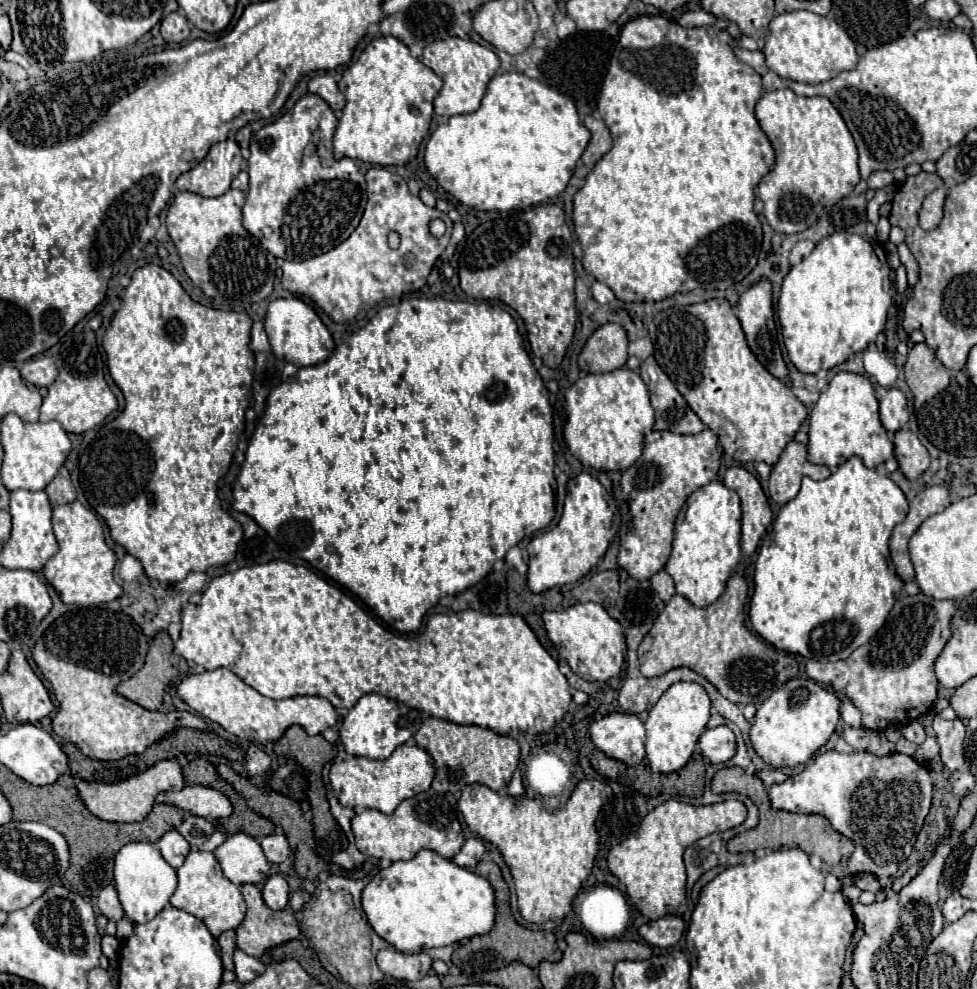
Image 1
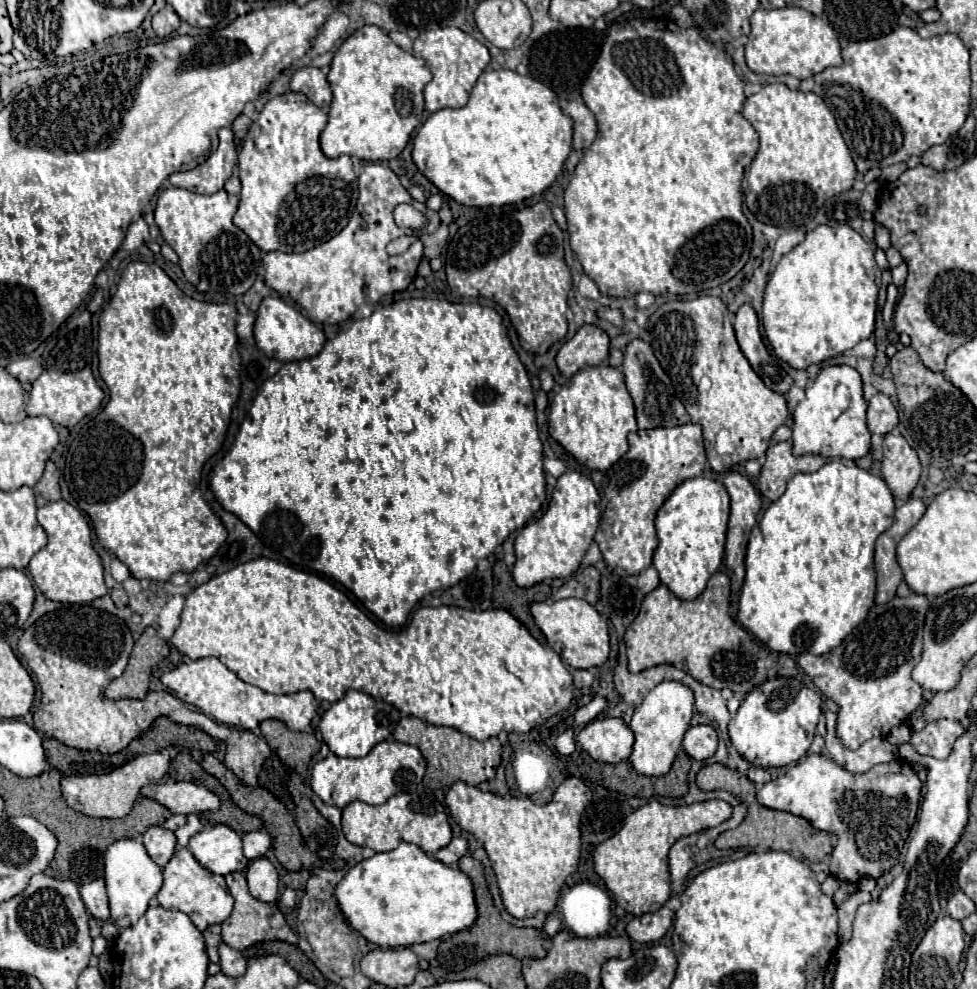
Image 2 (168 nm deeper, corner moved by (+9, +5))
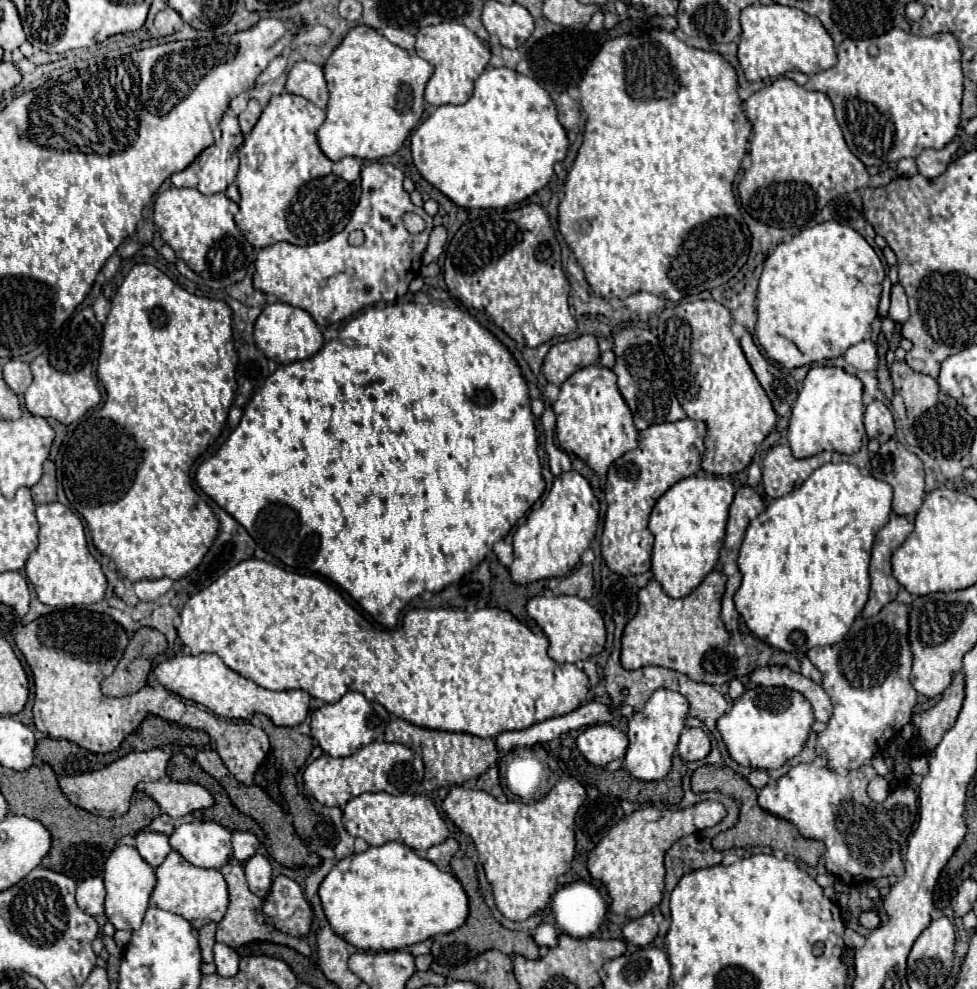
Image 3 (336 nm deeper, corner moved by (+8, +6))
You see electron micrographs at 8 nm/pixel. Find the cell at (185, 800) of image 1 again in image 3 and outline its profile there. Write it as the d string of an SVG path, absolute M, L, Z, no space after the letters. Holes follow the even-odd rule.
M165 777L155 783L139 783L137 789L141 791L141 787L143 793L159 803L161 813L167 813L173 819L213 805L211 793L197 783L179 783Z

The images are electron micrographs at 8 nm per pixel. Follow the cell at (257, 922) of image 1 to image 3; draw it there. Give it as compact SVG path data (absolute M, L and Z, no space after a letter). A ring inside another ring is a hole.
M235 861L227 863L221 867L221 873L227 881L227 887L229 887L229 907L227 907L227 913L225 917L219 921L217 925L217 941L219 943L225 943L233 949L245 945L245 943L251 943L251 941L271 941L271 943L279 943L279 945L285 945L285 947L291 947L295 951L299 951L301 955L309 957L313 951L311 947L303 941L303 939L297 939L297 937L289 937L281 931L275 931L271 929L265 919L263 919L263 913L261 913L261 905L263 905L263 899L259 899L257 895L253 895L247 887L247 881L245 881L245 873L243 873L243 867Z

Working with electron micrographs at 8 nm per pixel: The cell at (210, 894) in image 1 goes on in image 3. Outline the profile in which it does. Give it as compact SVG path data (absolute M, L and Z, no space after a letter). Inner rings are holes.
M171 851L167 859L155 871L157 883L151 893L151 903L159 909L171 911L175 915L185 917L195 929L215 921L219 923L227 911L229 897L227 897L227 883L217 869L201 869L187 863L177 851Z

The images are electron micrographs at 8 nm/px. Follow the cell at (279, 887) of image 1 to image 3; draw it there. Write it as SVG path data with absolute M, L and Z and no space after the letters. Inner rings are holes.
M257 853L251 859L247 859L245 877L247 877L247 885L251 887L251 893L265 899L271 889L271 865L267 857Z

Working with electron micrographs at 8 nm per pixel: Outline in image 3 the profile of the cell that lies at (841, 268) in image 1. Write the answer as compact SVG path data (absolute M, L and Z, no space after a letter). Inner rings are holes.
M835 221L804 227L791 241L779 243L763 263L757 287L757 339L765 353L787 369L841 357L851 345L871 337L871 323L877 317L883 279L881 259L855 229Z

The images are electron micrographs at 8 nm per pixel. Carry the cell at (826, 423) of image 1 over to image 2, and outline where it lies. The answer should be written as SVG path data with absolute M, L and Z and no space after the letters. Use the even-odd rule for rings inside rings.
M826 366L806 388L806 400L794 410L794 456L818 454L824 458L858 460L870 452L870 430L866 424L868 402L862 396L860 374L852 366Z

